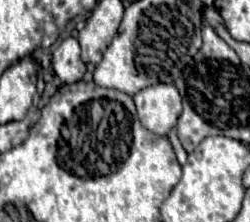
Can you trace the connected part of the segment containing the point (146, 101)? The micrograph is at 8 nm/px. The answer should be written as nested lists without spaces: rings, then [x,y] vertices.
[[[155,84],[135,96],[141,124],[155,136],[169,136],[181,116],[181,94],[173,84]]]

